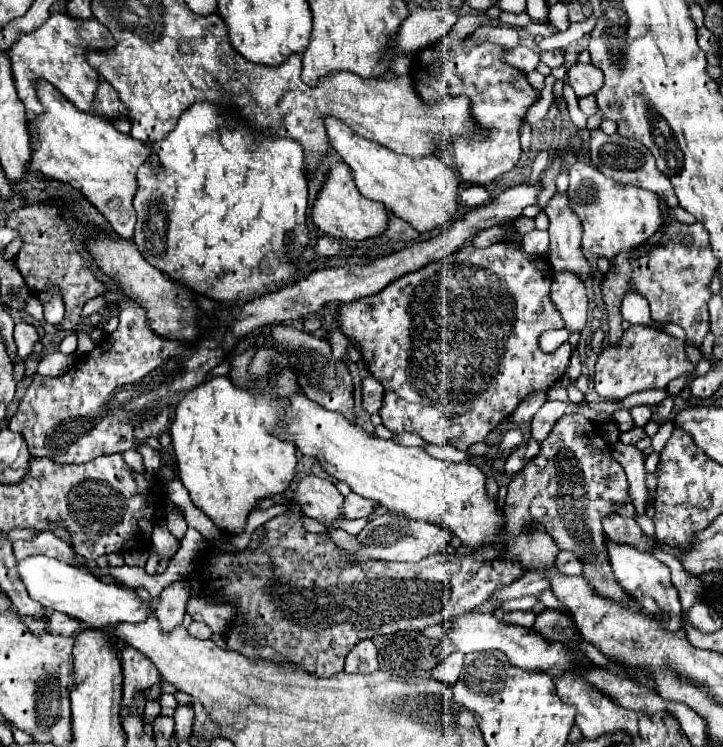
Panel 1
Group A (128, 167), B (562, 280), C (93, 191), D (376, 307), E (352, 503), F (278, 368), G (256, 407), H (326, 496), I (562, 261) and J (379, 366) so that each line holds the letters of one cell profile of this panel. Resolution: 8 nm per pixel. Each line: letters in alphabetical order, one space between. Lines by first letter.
A C
B
D J
E
F G
H
I

